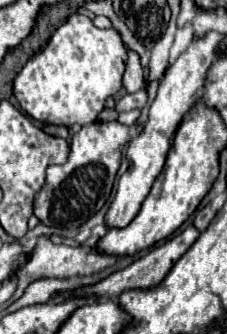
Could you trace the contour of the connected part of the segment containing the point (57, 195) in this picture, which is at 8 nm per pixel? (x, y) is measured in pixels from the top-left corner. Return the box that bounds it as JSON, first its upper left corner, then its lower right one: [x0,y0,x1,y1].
[34,122,132,230]

